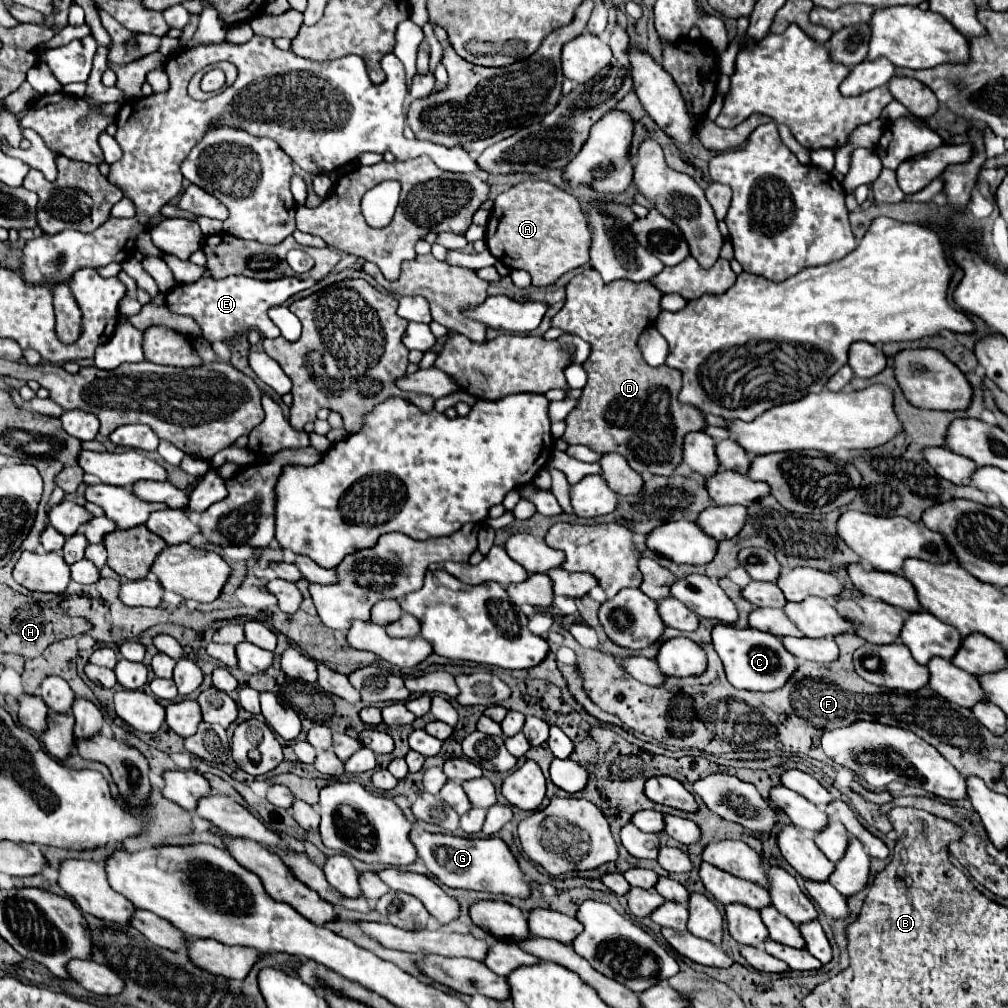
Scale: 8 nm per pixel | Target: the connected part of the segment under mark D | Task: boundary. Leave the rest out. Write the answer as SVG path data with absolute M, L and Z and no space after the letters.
M592 268L576 274L566 286L566 304L554 316L552 326L568 330L592 346L590 358L584 362L584 370L588 372L588 384L582 390L580 406L568 414L564 440L568 444L582 444L598 454L618 452L638 474L652 476L672 476L674 470L682 464L682 444L688 432L704 430L706 418L698 408L678 402L678 392L682 386L682 374L668 366L652 368L644 362L642 352L638 348L638 338L642 330L654 324L656 316L662 312L660 298L664 294L650 282L632 284L632 282L610 282L604 284L600 274Z

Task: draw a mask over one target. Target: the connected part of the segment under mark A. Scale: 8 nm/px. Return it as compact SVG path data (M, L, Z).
M526 180L502 192L486 226L486 246L508 268L526 270L534 286L554 284L568 270L588 262L590 230L578 200L550 182Z

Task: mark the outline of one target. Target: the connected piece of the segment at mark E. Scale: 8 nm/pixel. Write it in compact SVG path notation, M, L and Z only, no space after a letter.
M204 276L198 282L192 284L178 284L174 286L168 294L166 294L166 306L176 312L176 314L186 314L192 316L198 326L202 328L202 334L208 342L230 342L232 338L236 338L238 332L248 330L248 328L256 328L264 338L278 338L280 330L274 328L274 322L268 318L268 308L272 306L280 306L284 304L288 298L292 298L294 294L312 288L316 284L316 280L312 278L280 278L280 280L272 280L272 282L262 282L262 280L254 280L254 278L246 278L246 276L228 276L222 280Z

